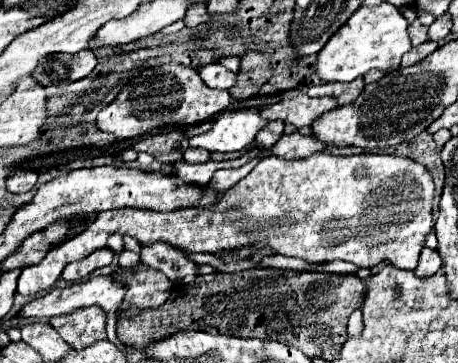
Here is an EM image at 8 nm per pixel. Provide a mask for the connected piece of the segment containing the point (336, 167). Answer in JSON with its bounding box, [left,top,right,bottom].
[17,152,435,296]

